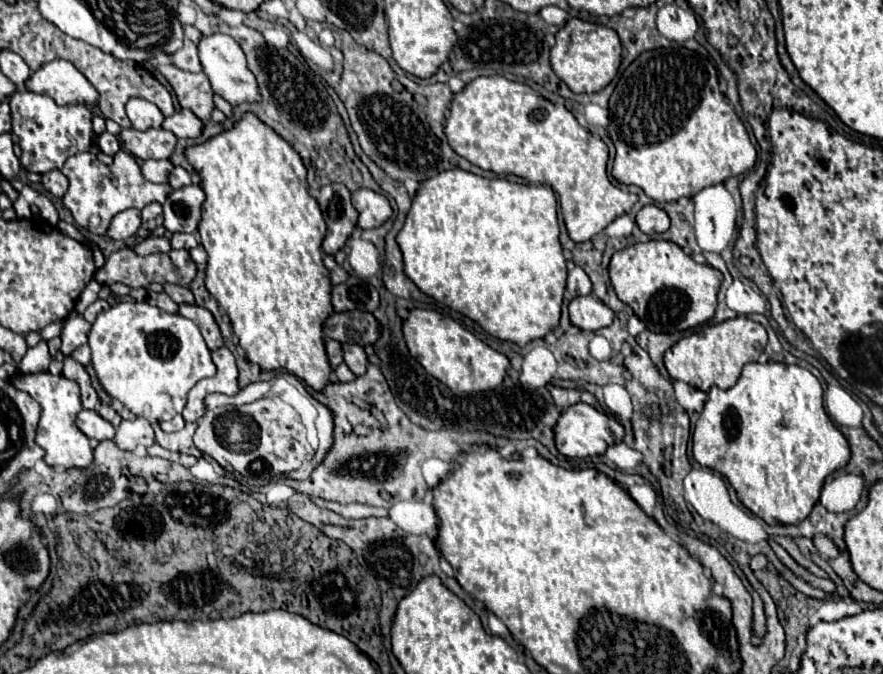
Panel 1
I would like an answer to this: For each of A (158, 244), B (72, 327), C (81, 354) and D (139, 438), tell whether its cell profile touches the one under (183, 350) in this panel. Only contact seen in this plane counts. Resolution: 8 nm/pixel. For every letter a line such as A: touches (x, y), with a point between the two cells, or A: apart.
A: apart
B: touches (88, 333)
C: touches (90, 353)
D: touches (144, 417)

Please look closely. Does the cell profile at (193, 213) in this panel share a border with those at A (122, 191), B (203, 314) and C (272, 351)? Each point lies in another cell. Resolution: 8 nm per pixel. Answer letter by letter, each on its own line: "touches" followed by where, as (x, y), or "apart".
A: touches (168, 196)
B: apart
C: touches (200, 206)

